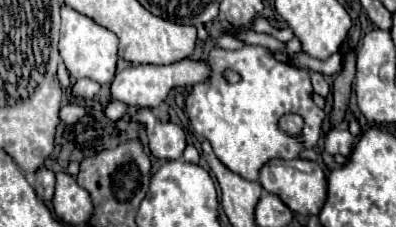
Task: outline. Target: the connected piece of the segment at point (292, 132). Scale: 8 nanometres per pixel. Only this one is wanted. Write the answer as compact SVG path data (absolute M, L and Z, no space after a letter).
M285 114L279 120L279 128L281 128L281 132L285 132L289 136L299 138L301 130L303 130L303 118L299 114Z

